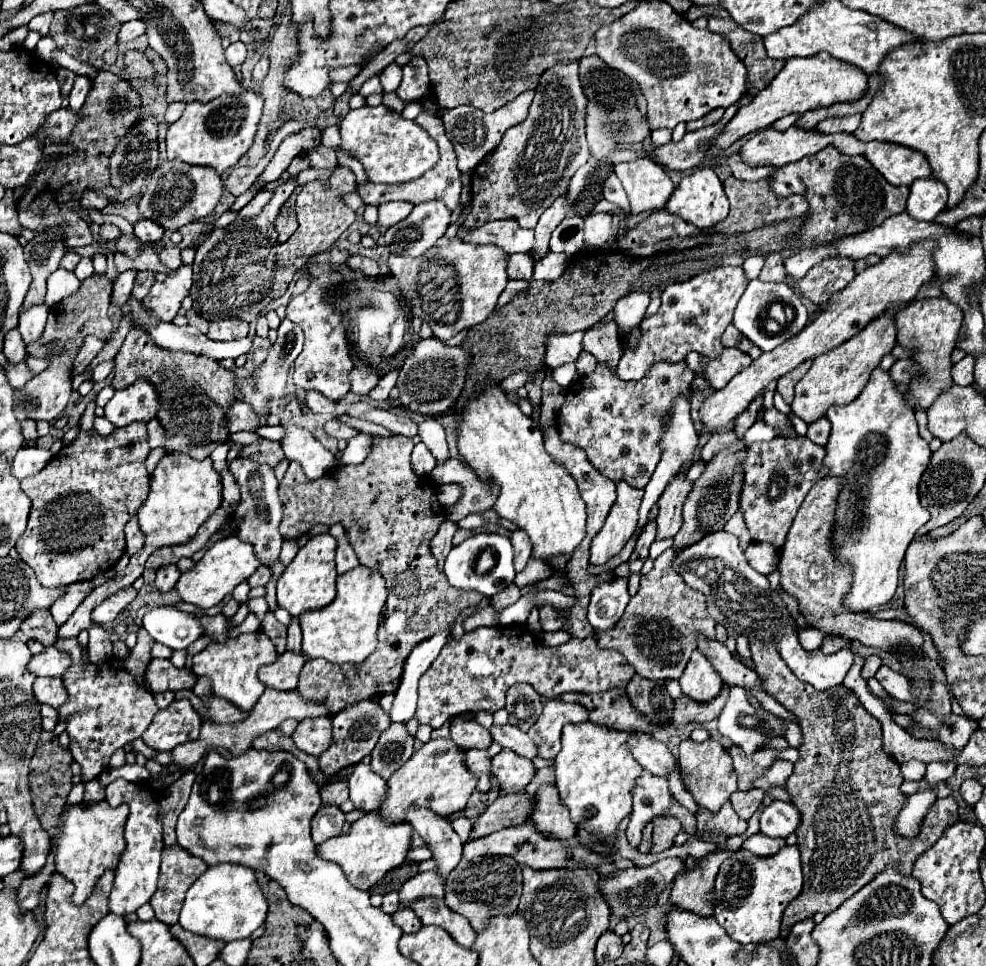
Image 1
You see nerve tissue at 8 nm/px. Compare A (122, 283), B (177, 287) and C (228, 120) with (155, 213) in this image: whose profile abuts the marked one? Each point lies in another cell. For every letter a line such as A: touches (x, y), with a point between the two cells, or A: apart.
A: apart
B: apart
C: touches (196, 164)

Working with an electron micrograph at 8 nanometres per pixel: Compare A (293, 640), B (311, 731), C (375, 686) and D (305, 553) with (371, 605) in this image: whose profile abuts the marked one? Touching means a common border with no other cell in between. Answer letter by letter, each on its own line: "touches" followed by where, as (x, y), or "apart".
A: touches (301, 634)
B: apart
C: touches (377, 626)
D: touches (323, 606)

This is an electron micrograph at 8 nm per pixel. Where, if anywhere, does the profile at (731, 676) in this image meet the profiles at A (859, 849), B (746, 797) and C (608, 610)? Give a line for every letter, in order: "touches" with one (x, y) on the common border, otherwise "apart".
A: touches (759, 678)
B: apart
C: apart

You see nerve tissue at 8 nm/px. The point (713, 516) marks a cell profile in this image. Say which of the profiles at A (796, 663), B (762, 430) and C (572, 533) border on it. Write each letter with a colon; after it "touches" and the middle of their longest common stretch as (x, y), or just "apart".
A: touches (700, 539)
B: touches (746, 431)
C: apart

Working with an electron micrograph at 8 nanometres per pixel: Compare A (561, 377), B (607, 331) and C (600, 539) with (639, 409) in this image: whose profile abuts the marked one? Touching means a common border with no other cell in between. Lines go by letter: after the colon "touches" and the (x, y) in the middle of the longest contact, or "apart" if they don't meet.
A: touches (571, 382)
B: touches (606, 366)
C: touches (630, 484)

